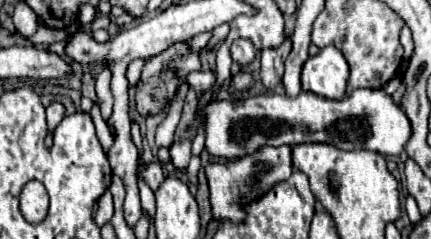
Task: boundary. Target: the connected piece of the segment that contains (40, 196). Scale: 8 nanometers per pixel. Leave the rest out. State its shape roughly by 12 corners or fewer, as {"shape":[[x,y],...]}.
{"shape":[[38,180],[24,186],[20,210],[28,222],[44,220],[48,194]]}

